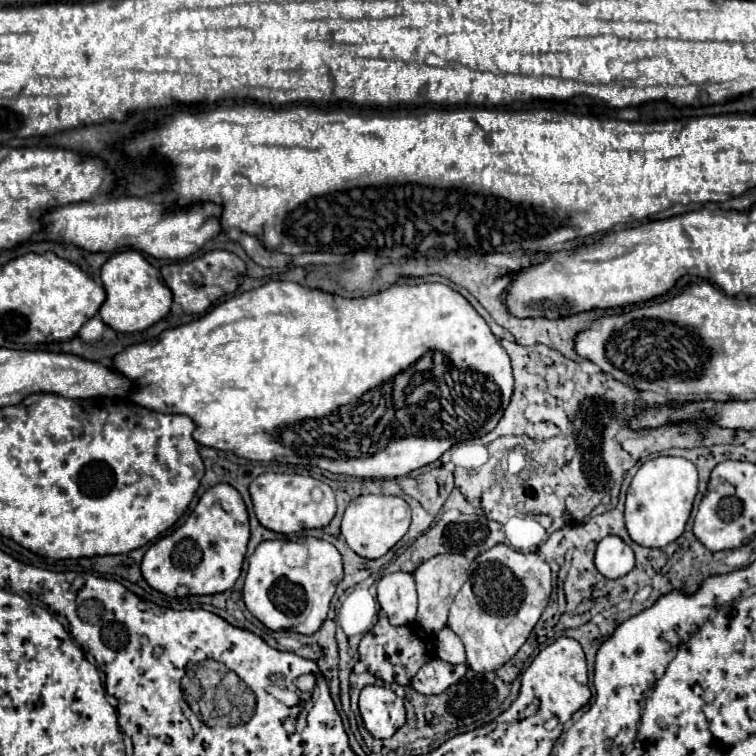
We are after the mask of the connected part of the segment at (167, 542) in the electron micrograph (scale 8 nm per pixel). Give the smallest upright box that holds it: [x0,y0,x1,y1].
[143,483,249,597]

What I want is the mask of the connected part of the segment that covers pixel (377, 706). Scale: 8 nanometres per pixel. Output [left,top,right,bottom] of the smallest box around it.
[359,687,405,739]

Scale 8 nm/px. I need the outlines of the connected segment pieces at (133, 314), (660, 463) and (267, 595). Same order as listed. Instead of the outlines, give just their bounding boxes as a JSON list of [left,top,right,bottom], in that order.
[[99,249,173,333],[625,457,697,549],[243,537,343,635]]

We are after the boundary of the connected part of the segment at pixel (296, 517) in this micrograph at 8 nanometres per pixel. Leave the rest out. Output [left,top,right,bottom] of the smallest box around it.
[249,473,335,535]

